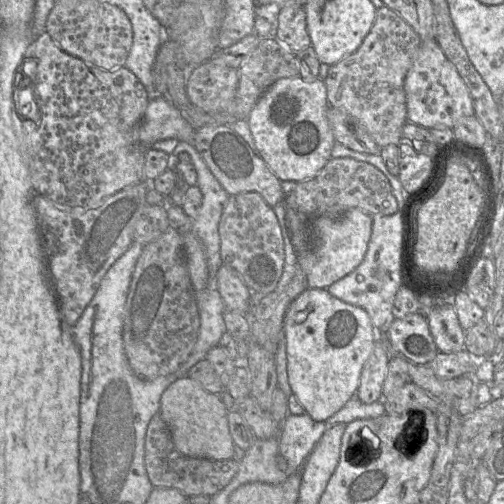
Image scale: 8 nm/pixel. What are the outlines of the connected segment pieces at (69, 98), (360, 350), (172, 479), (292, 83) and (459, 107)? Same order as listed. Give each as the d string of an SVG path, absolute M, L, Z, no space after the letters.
M47 32L35 36L25 55L37 63L35 99L39 122L22 118L20 154L37 194L69 207L95 208L116 192L143 182L148 147L140 140L141 124L151 93L125 66L105 70L60 49Z
M307 288L289 305L284 317L287 373L290 387L299 402L315 421L326 422L357 393L365 363L383 331L373 326L368 313L361 307L348 304L324 288Z
M160 413L154 415L149 422L145 440L145 468L153 487L175 488L185 496L213 496L226 487L239 469L236 459L210 460L190 457L176 448L171 431Z
M280 78L259 98L247 117L248 125L258 155L280 181L310 179L332 158L336 141L327 117L329 108L326 85L320 78L313 82Z
M436 39L422 40L412 66L405 77L404 91L406 94L407 121L426 129L432 129L437 126L453 128L460 120L474 115L469 91L456 67L447 59Z

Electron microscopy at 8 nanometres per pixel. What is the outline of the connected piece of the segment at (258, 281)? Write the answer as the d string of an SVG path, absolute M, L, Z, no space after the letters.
M257 192L229 195L220 217L218 233L223 264L244 282L250 292L267 295L274 291L283 273L285 253L273 207Z

